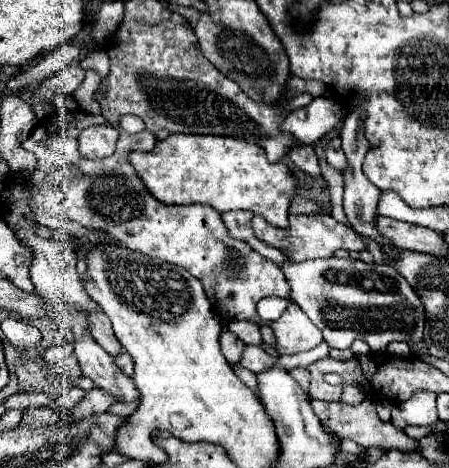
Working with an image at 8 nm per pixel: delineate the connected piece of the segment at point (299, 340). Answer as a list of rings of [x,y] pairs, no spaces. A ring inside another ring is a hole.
[[[84,111],[56,113],[40,121],[30,137],[22,143],[22,147],[26,151],[32,151],[38,159],[32,181],[40,191],[44,191],[44,209],[50,215],[78,221],[90,231],[106,231],[132,251],[140,251],[148,257],[156,257],[188,269],[204,285],[204,291],[220,319],[252,319],[258,325],[268,325],[274,331],[276,349],[282,355],[308,351],[322,343],[322,333],[318,331],[318,327],[306,317],[306,313],[302,313],[302,309],[298,309],[298,305],[290,301],[282,269],[278,269],[278,265],[270,259],[256,253],[248,243],[232,239],[216,209],[210,209],[210,205],[202,203],[164,205],[150,195],[150,191],[130,165],[128,153],[150,153],[150,149],[156,147],[156,139],[152,133],[140,131],[132,135],[120,129],[116,151],[104,161],[88,161],[78,153],[78,135],[84,127],[94,123],[106,123],[106,119],[88,115]],[[60,163],[72,163],[76,169],[80,169],[82,177],[80,181],[68,181],[58,191],[54,185],[46,187],[46,173],[60,167]],[[264,297],[282,297],[288,301],[288,307],[280,319],[264,323],[258,317],[256,303]]]

